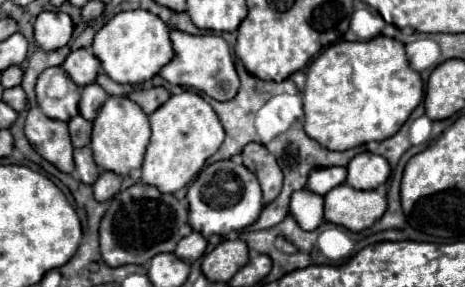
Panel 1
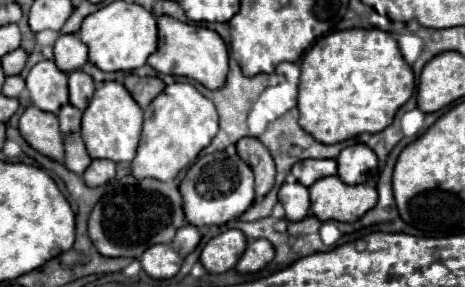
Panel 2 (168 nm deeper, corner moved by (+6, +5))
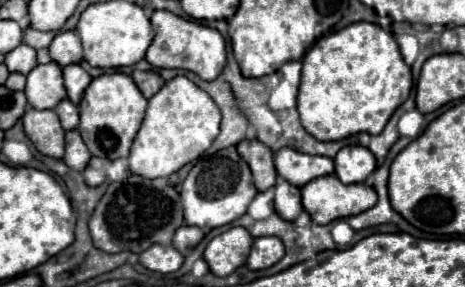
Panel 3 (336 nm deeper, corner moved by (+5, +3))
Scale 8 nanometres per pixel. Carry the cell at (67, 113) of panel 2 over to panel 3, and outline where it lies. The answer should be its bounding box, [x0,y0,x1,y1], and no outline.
[54,98,78,130]

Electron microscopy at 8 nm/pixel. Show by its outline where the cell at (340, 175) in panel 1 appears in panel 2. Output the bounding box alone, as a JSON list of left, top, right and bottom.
[291,160,337,186]

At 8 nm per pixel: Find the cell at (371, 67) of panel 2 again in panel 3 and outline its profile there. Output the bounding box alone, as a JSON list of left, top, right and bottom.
[298,22,412,140]

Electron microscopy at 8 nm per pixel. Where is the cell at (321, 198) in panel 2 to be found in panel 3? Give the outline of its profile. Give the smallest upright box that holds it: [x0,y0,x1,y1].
[302,174,378,224]

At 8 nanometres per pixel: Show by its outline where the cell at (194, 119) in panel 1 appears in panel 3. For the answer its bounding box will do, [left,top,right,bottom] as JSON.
[130,76,220,178]

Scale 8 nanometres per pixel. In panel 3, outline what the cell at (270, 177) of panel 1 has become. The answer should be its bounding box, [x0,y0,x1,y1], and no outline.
[238,140,276,190]

